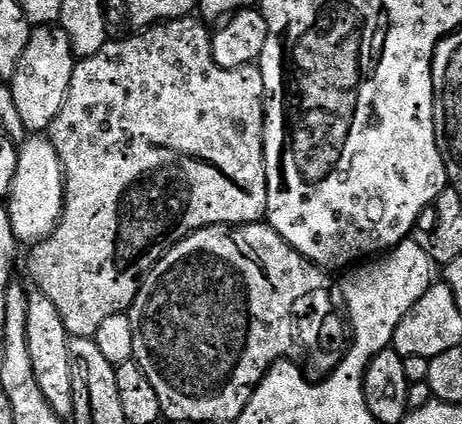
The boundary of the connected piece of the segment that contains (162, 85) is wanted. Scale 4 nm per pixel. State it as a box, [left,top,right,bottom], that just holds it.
[28,17,268,339]

